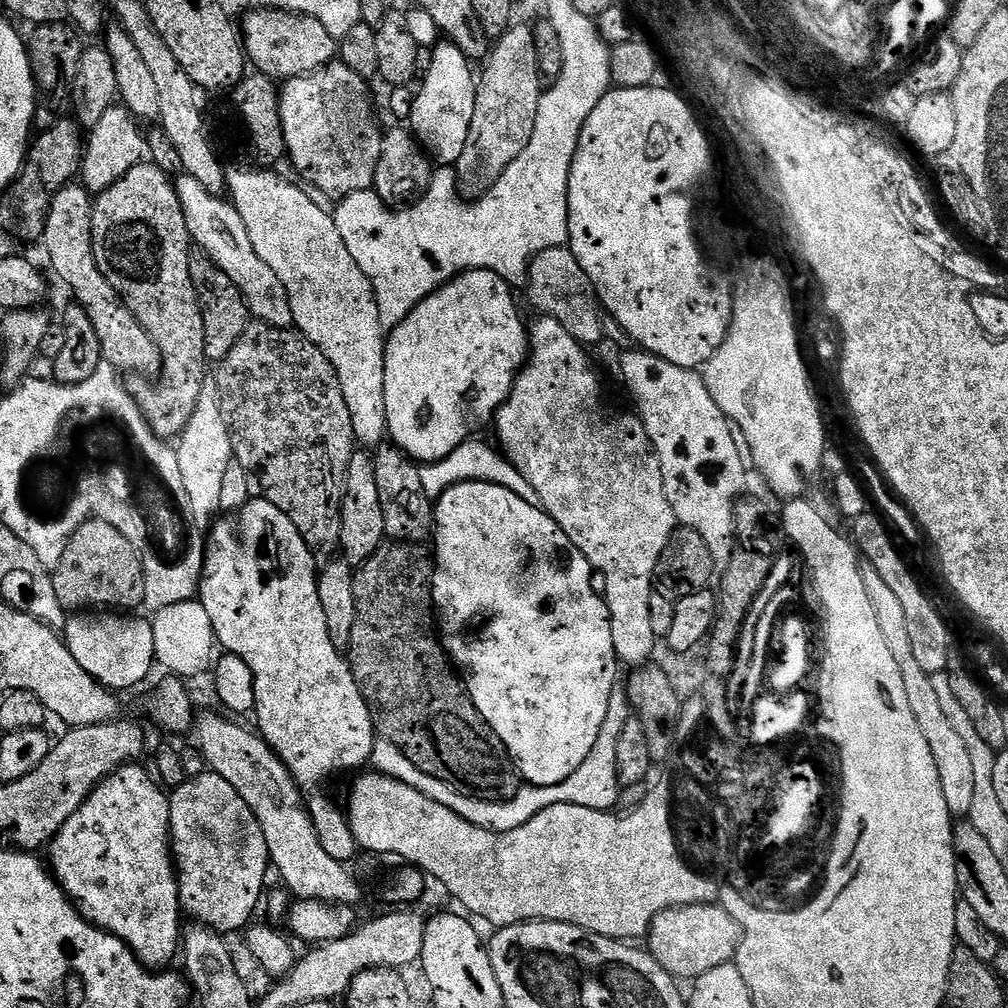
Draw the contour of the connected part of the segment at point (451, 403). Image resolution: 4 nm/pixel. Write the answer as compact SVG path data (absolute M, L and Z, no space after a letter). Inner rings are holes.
M483 268L473 272L463 272L461 276L455 276L448 284L436 292L431 292L410 314L402 321L397 328L391 329L387 333L384 345L384 373L386 374L386 422L388 423L388 436L391 443L401 448L411 460L419 462L421 465L433 464L446 454L458 450L462 442L473 439L484 427L493 423L496 411L506 402L506 398L512 393L512 387L516 377L520 374L520 369L524 367L528 353L530 351L530 332L526 327L526 320L520 317L520 312L516 309L514 289L511 284L507 284L496 272L491 272Z

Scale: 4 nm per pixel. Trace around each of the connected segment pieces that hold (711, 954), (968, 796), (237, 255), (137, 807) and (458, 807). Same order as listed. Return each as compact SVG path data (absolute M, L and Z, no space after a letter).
M719 903L691 904L681 908L671 908L658 914L658 918L654 918L654 922L648 928L646 948L677 981L695 982L702 974L706 974L706 970L714 970L714 966L733 963L736 959L736 951L740 948L740 938L738 922L734 922L734 918L730 918L728 911L720 907Z
M864 566L860 573L862 582L866 582L866 594L870 594L870 606L874 606L874 618L878 618L878 626L882 629L882 638L886 638L886 646L890 646L894 662L898 662L898 670L902 670L902 683L906 685L906 698L910 701L910 710L918 722L918 730L922 730L922 738L926 738L930 754L934 754L934 766L938 766L938 778L942 778L942 794L946 797L946 806L952 811L953 817L967 817L974 799L974 769L970 763L970 750L966 750L966 742L962 742L958 730L950 726L950 718L946 718L942 711L932 677L914 659L910 633L906 631L906 617L898 597L890 591L886 582L882 582L882 574L878 574L878 570Z
M181 174L175 177L174 183L193 245L206 253L220 267L222 274L226 274L226 278L238 286L248 304L249 313L259 323L275 328L292 328L292 311L286 290L282 282L278 282L278 274L274 274L274 270L270 270L270 266L266 266L266 262L254 254L250 234L246 234L246 222L242 222L242 214L238 214L236 207L227 199L207 192L198 182L194 182L194 178Z
M136 762L125 764L114 775L107 776L92 791L88 801L70 814L66 826L62 826L47 849L46 860L60 888L84 919L103 932L114 934L144 967L164 970L175 956L177 959L182 948L180 881L172 858L170 796L154 779L153 773L140 766Z
M618 686L612 691L610 707L606 710L606 719L602 721L602 734L598 734L598 742L594 742L594 750L590 750L586 762L582 762L582 766L578 766L578 770L574 770L574 774L570 774L570 778L566 778L566 782L558 782L554 786L525 783L518 790L518 794L514 794L514 798L509 800L490 802L462 794L457 788L452 788L446 782L418 770L418 766L414 766L414 762L410 762L410 758L406 758L406 754L402 754L402 750L398 750L398 746L394 746L388 740L377 739L373 743L370 764L381 776L389 776L422 794L426 794L426 798L454 810L454 814L458 814L458 818L462 818L482 830L509 832L510 830L518 830L518 826L526 826L526 822L530 822L530 818L534 818L534 814L542 814L542 810L559 804L586 806L590 810L598 810L599 812L615 809L620 799L621 790L617 780L618 738L622 735L626 722L633 719L633 716L632 706L628 702L628 689Z

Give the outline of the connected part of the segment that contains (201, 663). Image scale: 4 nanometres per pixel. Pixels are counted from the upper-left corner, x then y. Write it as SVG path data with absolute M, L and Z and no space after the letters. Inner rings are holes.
M199 599L178 602L178 606L157 608L151 617L151 621L154 632L156 664L168 671L165 673L176 678L189 678L188 676L200 676L207 668L209 671L213 667L214 655L212 656L212 651L217 651L218 648L216 635L214 634L214 626L210 626L210 614L206 614L206 606L202 606Z

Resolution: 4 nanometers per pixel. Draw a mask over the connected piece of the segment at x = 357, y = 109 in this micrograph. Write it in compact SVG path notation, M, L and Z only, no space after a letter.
M333 62L325 68L319 68L317 72L283 81L279 89L287 159L295 166L303 183L318 186L318 190L330 194L334 202L345 200L350 194L369 191L376 183L378 158L382 158L385 129L380 128L376 108L372 105L372 92L368 88L371 88L369 81L354 74L350 66Z

